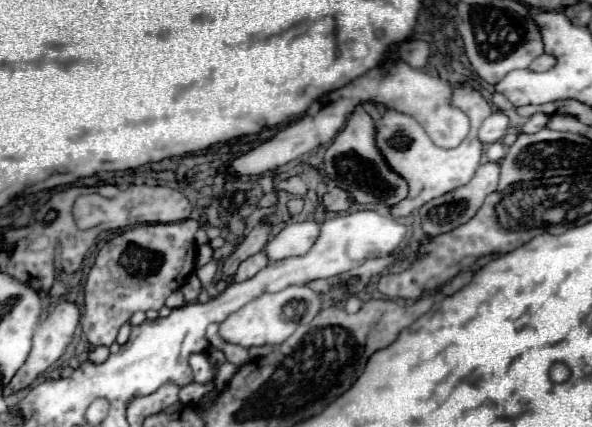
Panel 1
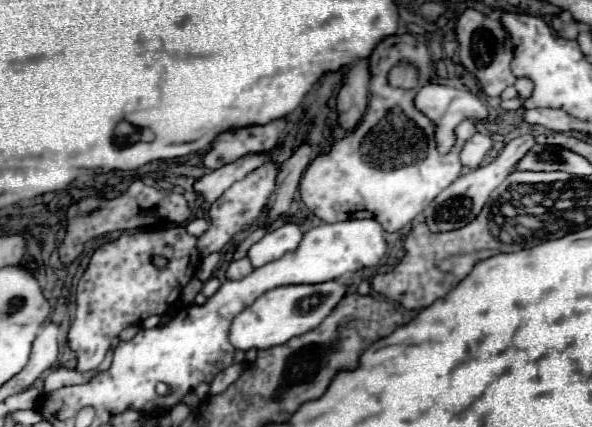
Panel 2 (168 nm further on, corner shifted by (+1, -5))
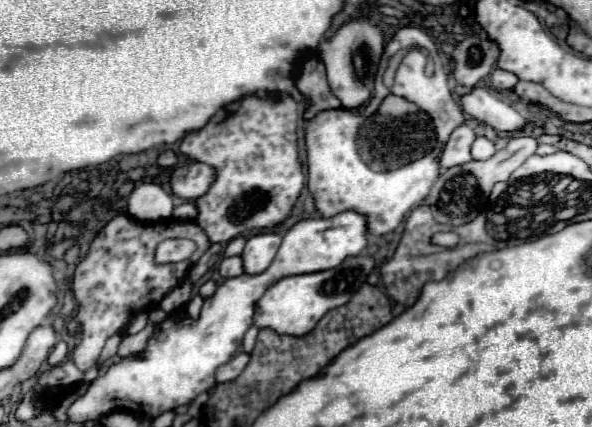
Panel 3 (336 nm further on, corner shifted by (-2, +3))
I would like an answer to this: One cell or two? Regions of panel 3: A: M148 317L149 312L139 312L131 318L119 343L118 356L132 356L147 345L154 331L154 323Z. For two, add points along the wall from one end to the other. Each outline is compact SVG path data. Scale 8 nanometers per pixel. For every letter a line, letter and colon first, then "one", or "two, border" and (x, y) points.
A: two, border (149, 320), (142, 329), (135, 333), (124, 332)

